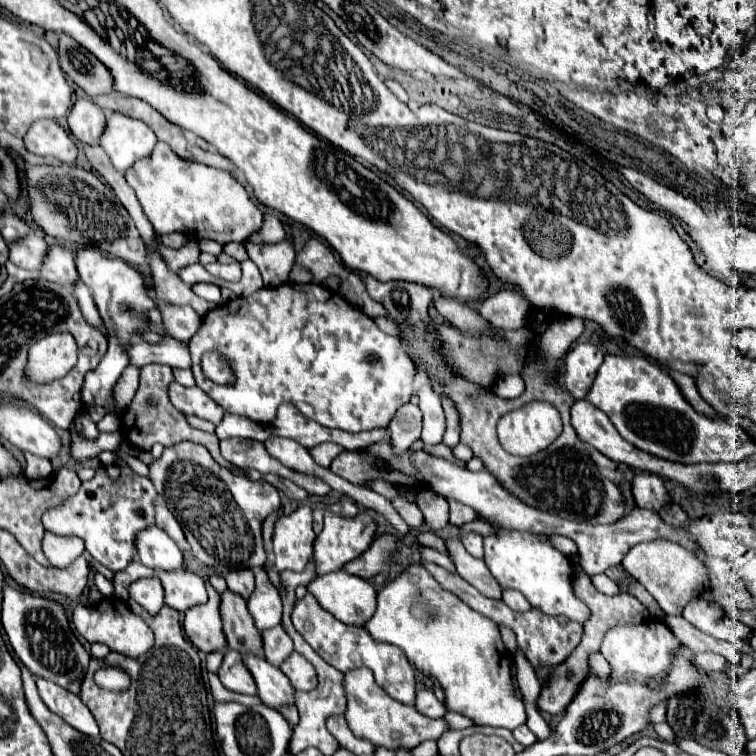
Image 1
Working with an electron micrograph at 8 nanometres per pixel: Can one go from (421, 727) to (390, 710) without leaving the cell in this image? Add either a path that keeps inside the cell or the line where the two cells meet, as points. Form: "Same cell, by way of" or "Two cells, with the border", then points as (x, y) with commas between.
Same cell, by way of (408, 711)

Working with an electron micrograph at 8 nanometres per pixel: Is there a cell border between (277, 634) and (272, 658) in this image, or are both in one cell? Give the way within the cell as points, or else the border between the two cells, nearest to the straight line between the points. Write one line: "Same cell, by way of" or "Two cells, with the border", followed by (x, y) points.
Same cell, by way of (269, 654)

